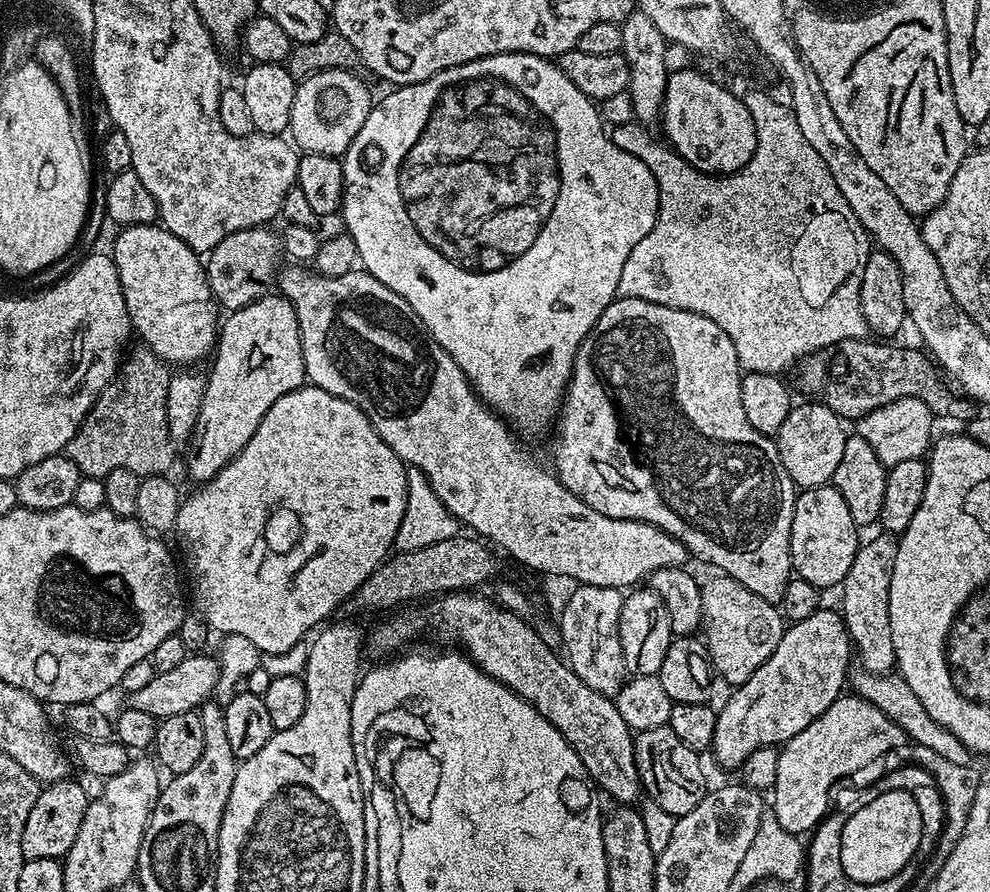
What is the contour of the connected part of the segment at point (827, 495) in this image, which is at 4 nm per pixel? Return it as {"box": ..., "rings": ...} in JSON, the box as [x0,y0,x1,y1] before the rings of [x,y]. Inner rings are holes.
{"box":[790,486,858,590],"rings":[[[825,486],[803,489],[796,498],[790,530],[790,550],[795,575],[821,590],[832,588],[835,584],[836,587],[843,585],[858,547],[856,532],[858,526],[854,518],[850,518],[850,509],[836,488]]]}

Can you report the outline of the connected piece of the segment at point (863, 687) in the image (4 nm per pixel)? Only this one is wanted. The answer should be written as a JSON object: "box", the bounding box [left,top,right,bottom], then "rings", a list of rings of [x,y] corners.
{"box":[851,670,973,766],"rings":[[[867,670],[859,671],[851,673],[851,691],[862,699],[869,700],[874,706],[878,706],[878,710],[882,710],[882,714],[889,716],[903,730],[905,737],[913,745],[926,746],[926,750],[934,750],[934,754],[942,754],[942,758],[947,758],[948,761],[954,762],[958,766],[973,763],[972,749],[962,742],[958,742],[958,738],[954,738],[954,734],[950,734],[950,730],[938,726],[938,722],[934,722],[934,718],[930,718],[930,714],[926,714],[926,706],[922,706],[922,702],[918,702],[914,690],[910,690],[910,686],[906,686],[903,678],[898,674],[876,676]]]}

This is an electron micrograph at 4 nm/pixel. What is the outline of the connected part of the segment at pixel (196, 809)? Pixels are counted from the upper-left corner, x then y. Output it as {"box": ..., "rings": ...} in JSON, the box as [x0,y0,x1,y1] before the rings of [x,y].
{"box":[144,732,238,838],"rings":[[[208,732],[208,748],[202,746],[202,758],[186,774],[172,776],[161,787],[160,797],[152,811],[152,817],[144,831],[145,838],[154,838],[162,828],[172,822],[194,822],[198,824],[208,836],[220,829],[220,819],[226,810],[226,798],[230,798],[230,786],[234,786],[234,774],[238,762],[234,758],[234,749],[230,746],[227,736],[220,740],[220,744],[212,744],[212,732]]]}

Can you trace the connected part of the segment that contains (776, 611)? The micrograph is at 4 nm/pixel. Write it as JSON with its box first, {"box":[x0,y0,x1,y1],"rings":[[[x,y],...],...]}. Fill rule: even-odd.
{"box":[700,574,786,686],"rings":[[[723,574],[703,581],[700,594],[704,615],[702,639],[708,646],[708,657],[712,659],[715,675],[731,686],[745,684],[750,674],[774,654],[782,638],[786,621],[781,609],[773,601],[758,598],[758,594]]]}

